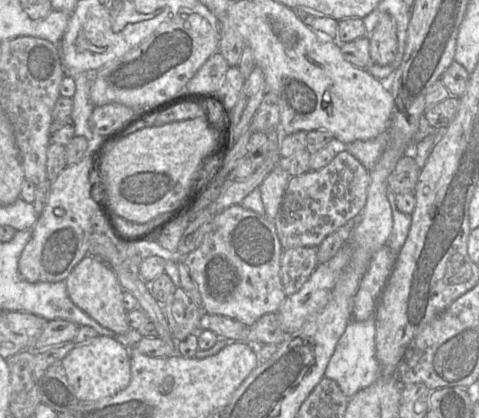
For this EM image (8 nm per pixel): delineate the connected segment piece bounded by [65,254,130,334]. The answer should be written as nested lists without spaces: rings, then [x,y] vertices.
[[[87,254],[72,269],[65,283],[71,301],[101,326],[116,334],[124,334],[130,329],[123,307],[123,289],[112,269],[99,258]]]

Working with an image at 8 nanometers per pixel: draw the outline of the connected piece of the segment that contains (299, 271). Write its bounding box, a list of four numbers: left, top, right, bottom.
[280,247,317,296]

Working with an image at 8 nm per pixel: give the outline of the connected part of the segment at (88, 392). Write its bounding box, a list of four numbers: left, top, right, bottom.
[62,335,131,402]

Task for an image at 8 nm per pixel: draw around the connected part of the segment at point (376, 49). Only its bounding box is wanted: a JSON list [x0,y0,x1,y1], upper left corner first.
[369,13,398,66]

